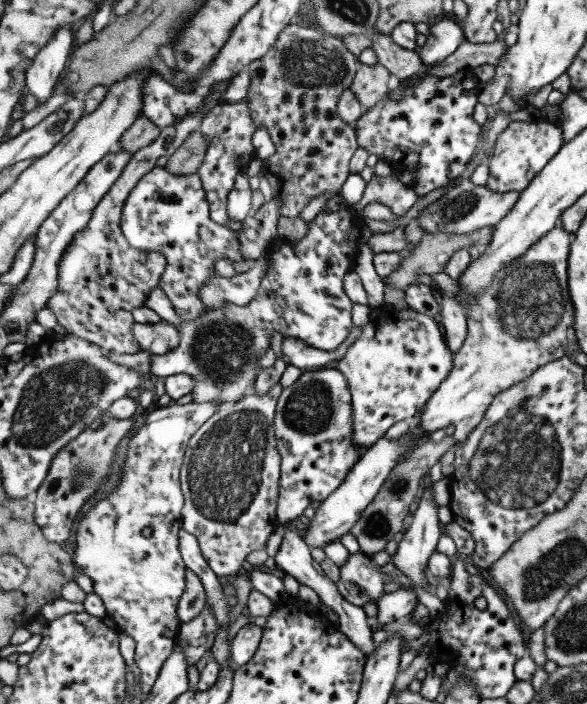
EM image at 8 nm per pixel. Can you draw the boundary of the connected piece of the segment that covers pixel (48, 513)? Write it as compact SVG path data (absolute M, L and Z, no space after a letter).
M104 412L93 424L85 426L76 439L56 453L44 482L36 490L34 502L34 520L46 540L60 544L70 537L80 508L98 492L102 480L109 474L118 443L132 430L135 421L133 416L118 420Z

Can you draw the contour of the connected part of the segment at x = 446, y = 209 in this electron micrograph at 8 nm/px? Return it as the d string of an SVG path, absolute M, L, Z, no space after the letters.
M460 180L459 184L451 188L445 195L442 195L434 202L420 210L417 215L418 224L422 226L425 234L434 234L434 232L448 232L448 234L470 234L476 232L484 226L494 226L500 222L503 216L514 207L519 192L499 193L492 189L476 185L470 180Z

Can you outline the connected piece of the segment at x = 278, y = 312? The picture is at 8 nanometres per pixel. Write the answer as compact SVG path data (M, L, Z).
M349 205L339 208L338 211L320 211L308 223L308 233L296 242L280 242L271 249L270 260L272 267L262 277L258 293L246 306L237 306L233 302L225 302L220 308L207 308L194 319L187 318L174 309L171 301L161 288L154 288L145 302L147 308L153 309L167 325L179 333L179 344L174 351L163 355L146 352L151 358L151 378L168 377L171 375L186 374L192 378L192 403L202 404L216 402L228 404L238 402L246 390L252 386L260 375L260 359L264 352L271 348L270 340L280 333L284 339L297 339L306 346L320 350L334 350L342 345L351 332L353 302L348 298L343 287L346 273L355 266L356 250L364 242L348 239L350 232L360 232L364 224L363 216L355 211L352 215Z

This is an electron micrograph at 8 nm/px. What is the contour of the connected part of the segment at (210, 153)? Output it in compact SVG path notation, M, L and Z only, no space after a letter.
M244 104L234 106L216 105L202 120L199 128L206 140L206 155L196 174L200 176L209 204L210 218L216 224L227 225L230 221L226 208L227 196L236 180L238 172L245 170L248 164L257 157L253 146L253 134L256 124L250 118L250 110Z

